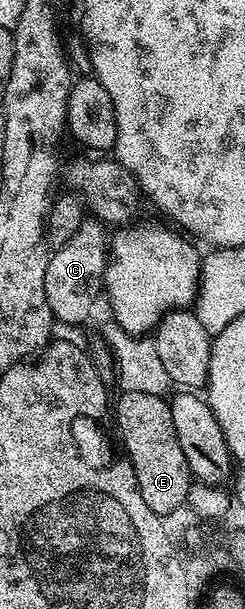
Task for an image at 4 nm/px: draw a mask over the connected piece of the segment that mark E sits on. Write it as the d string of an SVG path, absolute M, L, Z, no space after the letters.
M123 391L113 405L117 432L129 446L129 459L141 491L141 499L154 513L168 515L187 505L193 484L190 465L181 449L177 428L166 396L145 395L142 391Z

